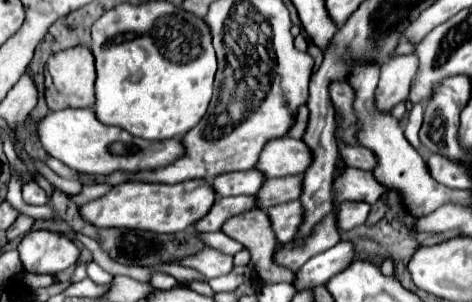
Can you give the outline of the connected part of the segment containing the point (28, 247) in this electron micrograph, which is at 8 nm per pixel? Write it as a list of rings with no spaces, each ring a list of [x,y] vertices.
[[[50,229],[30,231],[20,241],[18,253],[26,271],[50,275],[74,267],[80,259],[80,249],[76,247],[76,243]]]

